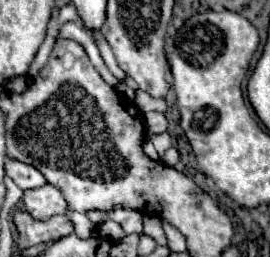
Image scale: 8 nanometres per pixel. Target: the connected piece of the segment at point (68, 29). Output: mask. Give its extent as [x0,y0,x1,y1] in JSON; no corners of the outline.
[58,22,118,86]

